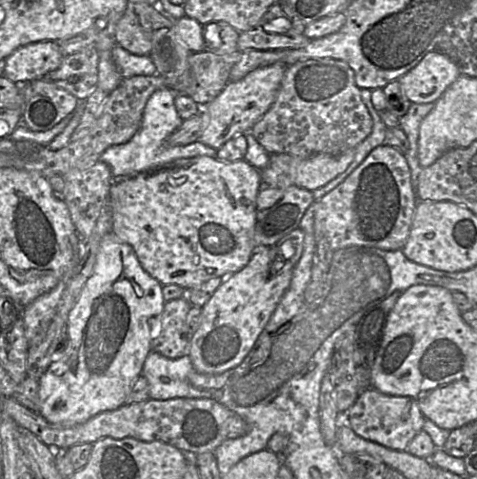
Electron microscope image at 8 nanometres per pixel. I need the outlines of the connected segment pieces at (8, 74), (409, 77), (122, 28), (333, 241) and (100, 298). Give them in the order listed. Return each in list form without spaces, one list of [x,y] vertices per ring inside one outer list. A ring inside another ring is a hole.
[[[42,41],[30,43],[16,49],[5,59],[4,76],[18,86],[20,84],[42,80],[47,73],[56,70],[61,65],[64,57],[58,42]]]
[[[431,51],[398,81],[411,103],[427,104],[435,103],[460,75],[446,55]]]
[[[130,7],[118,20],[114,39],[118,45],[135,55],[148,56],[151,51],[150,37]]]
[[[386,144],[378,146],[342,183],[314,202],[315,241],[326,237],[333,251],[351,246],[402,250],[417,202],[404,154]]]
[[[112,232],[107,233],[101,240],[99,251],[96,257],[93,272],[82,288],[79,298],[68,314],[67,338],[63,350],[55,357],[47,370],[38,380],[39,385],[39,414],[46,421],[57,425],[73,425],[83,423],[99,413],[116,410],[125,404],[126,397],[131,390],[133,382],[142,375],[144,362],[151,352],[151,341],[153,332],[164,310],[165,300],[162,293],[163,285],[152,276],[150,276],[140,265],[139,260],[133,248],[121,241]]]

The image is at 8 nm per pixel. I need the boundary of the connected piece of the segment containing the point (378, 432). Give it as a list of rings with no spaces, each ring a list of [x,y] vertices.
[[[374,388],[361,393],[348,412],[350,426],[357,435],[398,451],[407,450],[410,442],[423,430],[427,420],[414,399],[387,395]]]

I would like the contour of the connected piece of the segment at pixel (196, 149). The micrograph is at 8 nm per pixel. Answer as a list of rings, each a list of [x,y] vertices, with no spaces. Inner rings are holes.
[[[167,87],[156,90],[145,105],[141,124],[135,135],[128,142],[110,146],[101,154],[99,160],[108,165],[115,182],[140,172],[161,168],[181,158],[216,157],[217,150],[200,141],[184,146],[168,146],[165,143],[167,137],[178,129],[184,121],[175,108],[174,97],[175,93]]]

